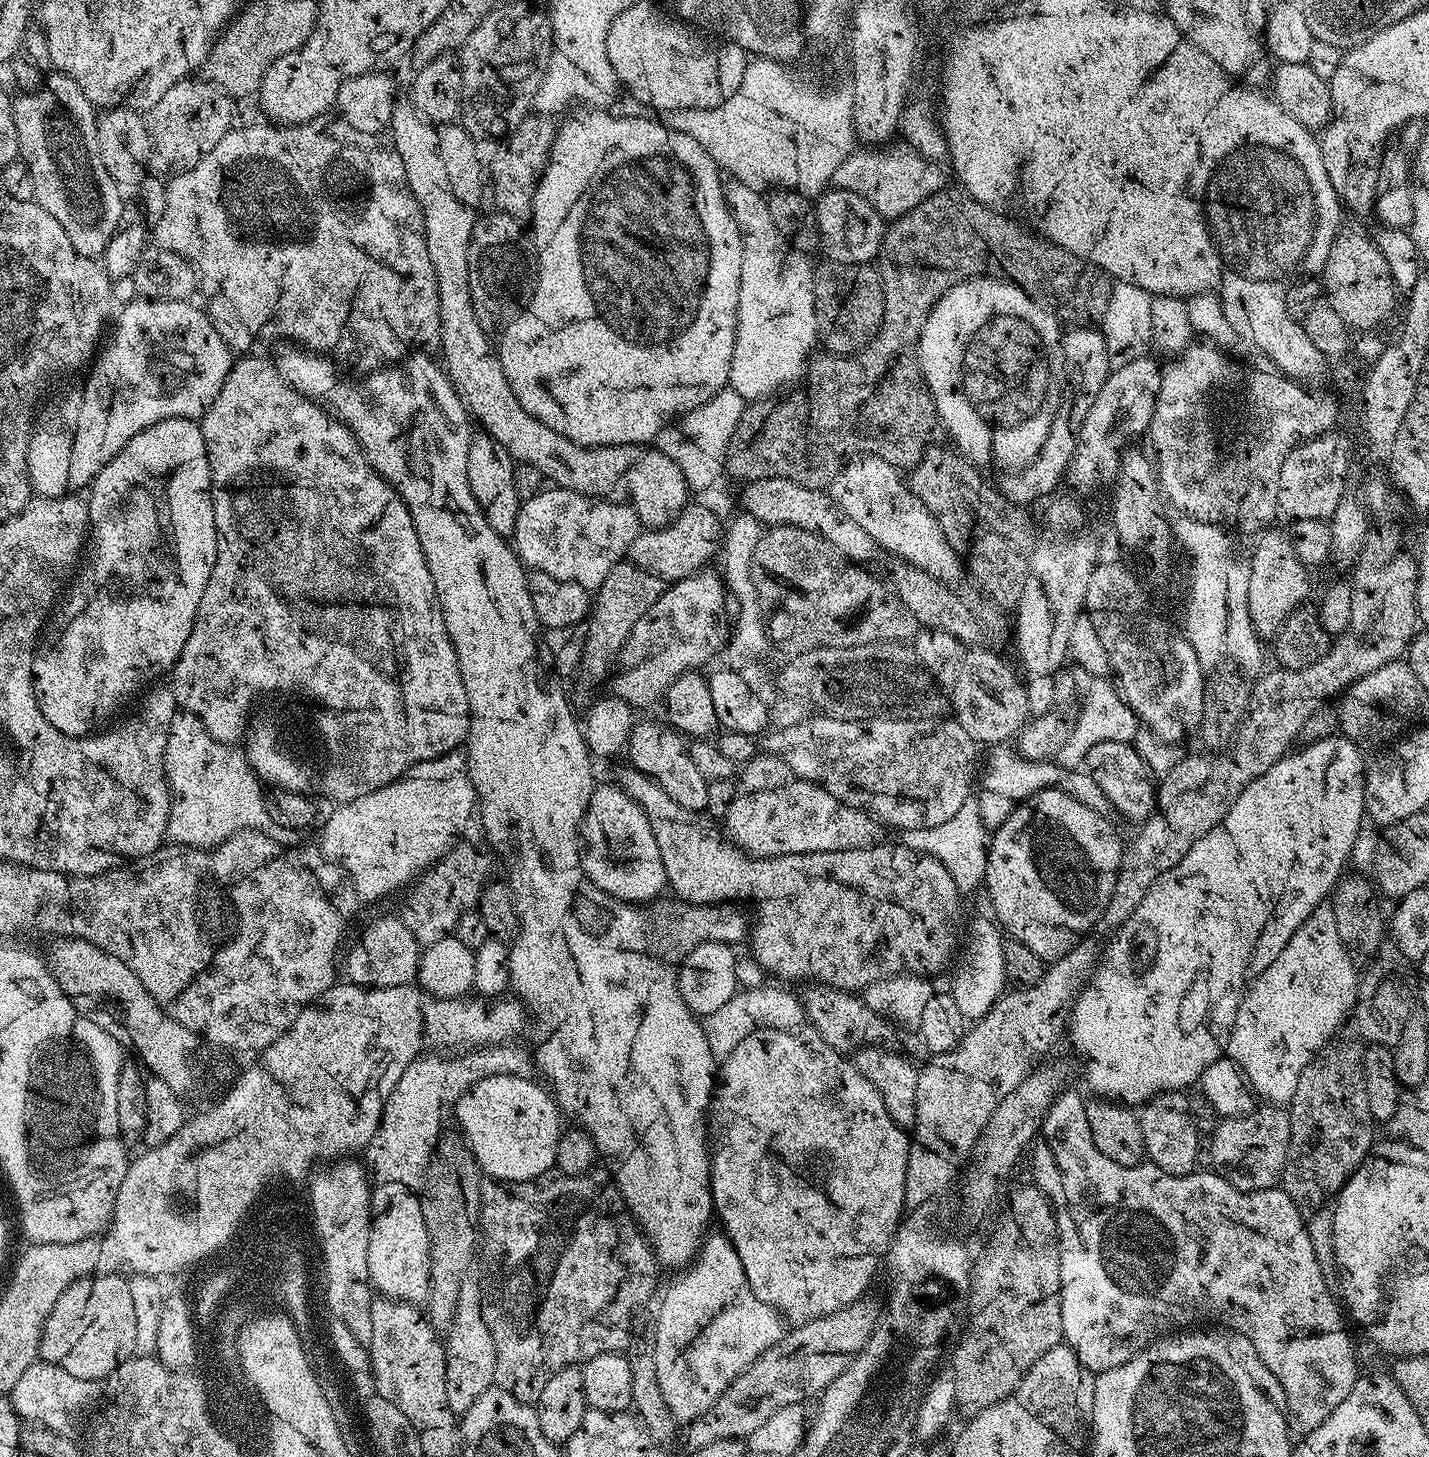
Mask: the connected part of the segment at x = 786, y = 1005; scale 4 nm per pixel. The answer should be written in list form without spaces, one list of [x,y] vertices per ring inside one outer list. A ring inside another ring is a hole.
[[[761,986],[759,988],[749,988],[747,990],[737,990],[734,998],[730,1002],[725,1002],[714,1014],[703,1017],[704,1034],[706,1042],[712,1055],[717,1058],[723,1058],[742,1042],[742,1038],[750,1038],[752,1032],[758,1030],[786,1030],[787,1032],[799,1029],[804,1020],[804,1010],[794,991],[787,992],[787,987],[776,986],[780,988],[768,988]]]

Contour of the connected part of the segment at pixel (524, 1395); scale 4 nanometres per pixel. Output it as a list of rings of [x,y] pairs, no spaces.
[[[596,1166],[577,1176],[553,1170],[533,1180],[515,1182],[481,1179],[478,1228],[482,1233],[482,1256],[484,1252],[480,1305],[494,1338],[495,1387],[514,1394],[523,1404],[532,1404],[558,1370],[583,1366],[598,1354],[628,1349],[632,1312],[657,1295],[656,1279],[662,1268],[639,1224],[625,1208],[607,1167]]]

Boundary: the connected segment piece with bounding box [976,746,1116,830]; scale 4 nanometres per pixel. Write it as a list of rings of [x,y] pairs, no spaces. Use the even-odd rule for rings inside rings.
[[[996,746],[989,752],[991,754],[985,768],[983,765],[976,794],[981,820],[987,829],[995,830],[999,828],[1017,805],[1023,803],[1034,793],[1040,792],[1044,788],[1056,787],[1064,793],[1070,794],[1072,798],[1077,799],[1078,802],[1089,807],[1090,810],[1094,810],[1096,814],[1100,814],[1108,819],[1115,817],[1116,813],[1113,810],[1113,804],[1106,798],[1106,794],[1099,789],[1091,773],[1085,769],[1068,769],[1057,764],[1055,761],[1030,762],[1021,757],[1015,749],[1008,749],[1008,746]]]

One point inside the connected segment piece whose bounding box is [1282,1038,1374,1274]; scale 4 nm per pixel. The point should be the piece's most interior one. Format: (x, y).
(1331, 1123)

